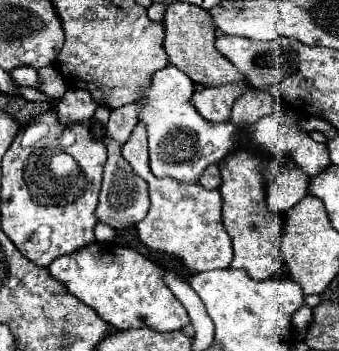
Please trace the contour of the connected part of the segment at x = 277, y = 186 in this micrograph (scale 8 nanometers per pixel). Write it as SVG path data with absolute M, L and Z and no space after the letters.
M290 158L288 164L290 168L268 186L268 206L278 214L284 214L306 196L308 176Z

